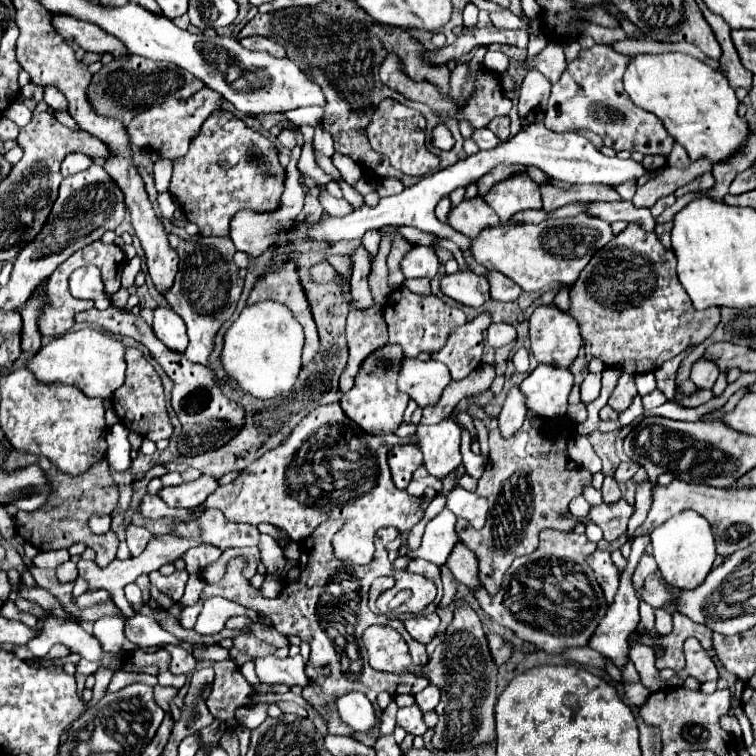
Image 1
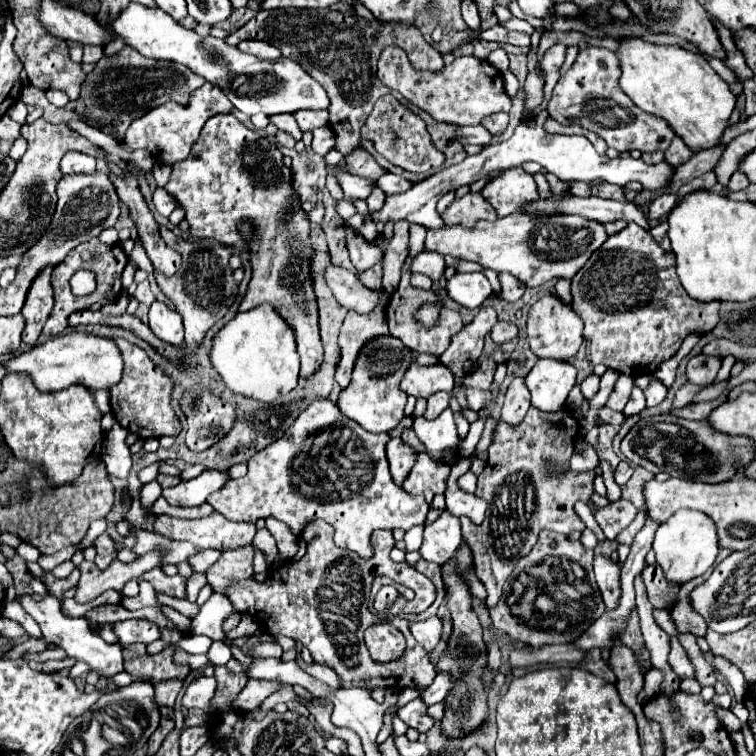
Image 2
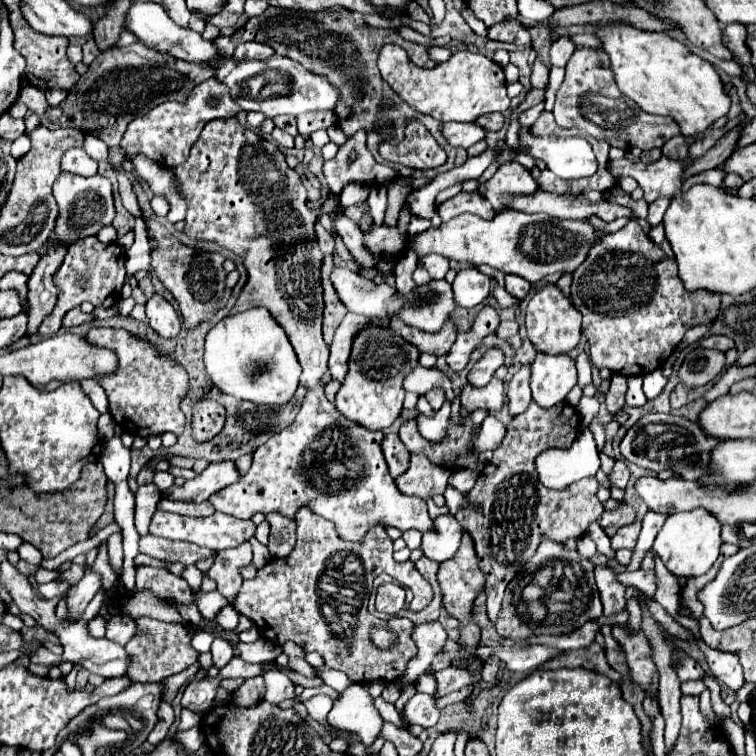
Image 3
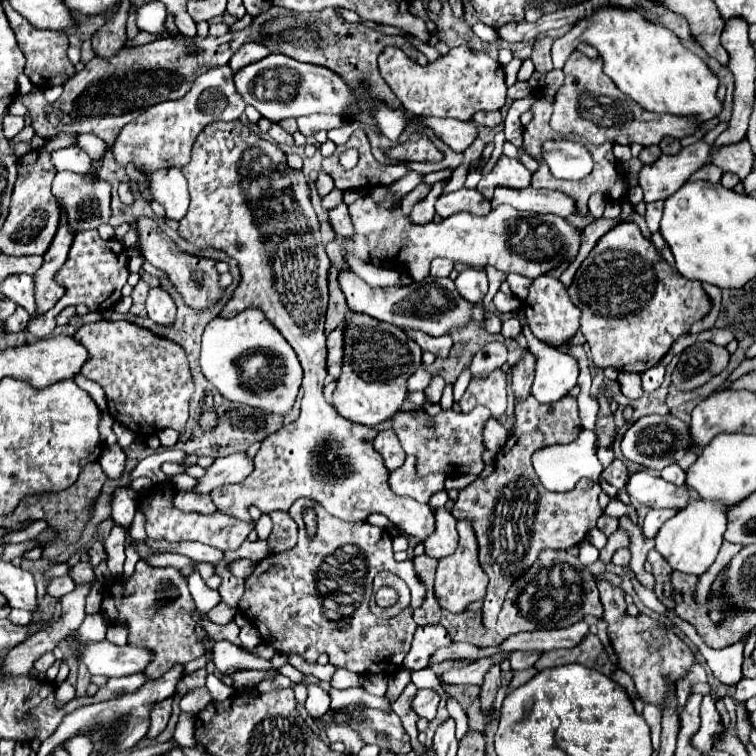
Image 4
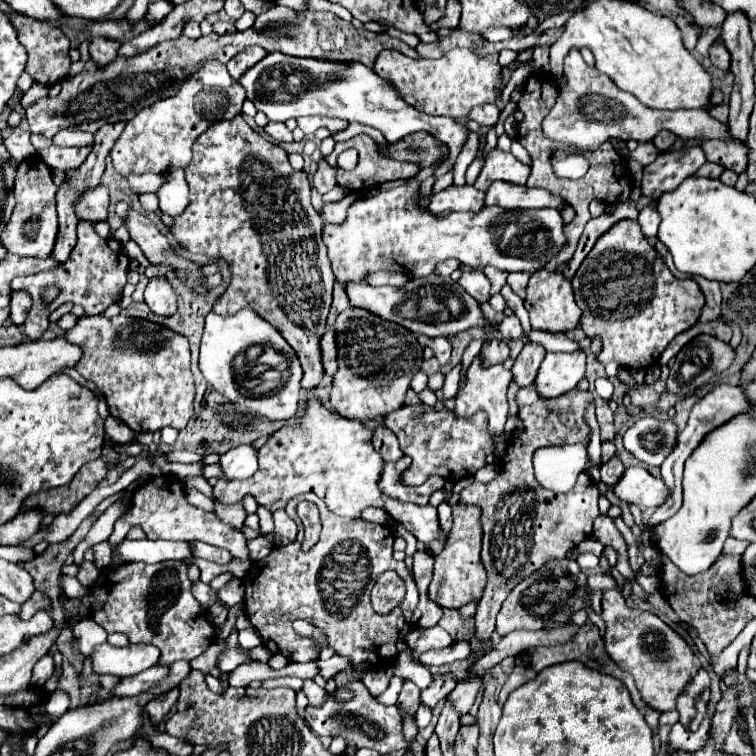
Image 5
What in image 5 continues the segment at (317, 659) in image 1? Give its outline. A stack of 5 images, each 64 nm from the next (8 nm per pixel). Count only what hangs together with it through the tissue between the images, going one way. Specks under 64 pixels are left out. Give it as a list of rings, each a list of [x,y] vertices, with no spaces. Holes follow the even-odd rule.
[[[300,494],[294,496],[288,504],[285,511],[298,525],[298,533],[296,540],[286,544],[286,546],[274,546],[268,558],[262,558],[260,562],[254,562],[254,576],[250,582],[244,582],[246,586],[246,596],[244,596],[244,610],[248,620],[252,622],[252,626],[258,630],[264,646],[272,652],[272,654],[282,654],[288,660],[294,662],[306,662],[312,660],[316,654],[316,648],[310,640],[298,636],[292,628],[292,622],[298,618],[310,620],[312,624],[320,626],[326,634],[328,634],[328,646],[332,646],[338,654],[348,656],[354,664],[358,662],[370,662],[372,666],[386,666],[390,664],[390,660],[394,660],[398,656],[398,652],[402,652],[406,648],[406,632],[412,628],[412,612],[418,604],[418,590],[416,584],[406,568],[404,562],[396,562],[392,556],[392,542],[394,542],[394,534],[390,530],[390,526],[386,524],[376,524],[376,522],[366,522],[362,518],[356,520],[344,520],[342,516],[336,516],[334,512],[330,512],[326,508],[326,504],[318,498],[318,510],[320,510],[320,518],[322,518],[322,534],[320,540],[316,542],[316,546],[310,552],[303,552],[301,545],[303,542],[303,530],[301,530],[301,522],[294,512],[296,502],[300,500],[316,500],[314,494]],[[386,570],[394,570],[398,572],[398,576],[404,580],[406,584],[406,596],[404,600],[390,612],[390,614],[376,614],[370,608],[370,588],[374,586],[376,578],[386,572]]]

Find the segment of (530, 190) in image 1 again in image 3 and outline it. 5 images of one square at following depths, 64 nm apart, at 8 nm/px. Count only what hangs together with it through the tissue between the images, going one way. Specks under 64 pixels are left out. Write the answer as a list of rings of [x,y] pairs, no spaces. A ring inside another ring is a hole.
[[[506,162],[498,168],[498,172],[480,184],[478,192],[494,206],[496,212],[504,210],[506,196],[516,196],[516,194],[532,194],[536,192],[536,180],[532,178],[530,170],[526,170],[518,162]]]

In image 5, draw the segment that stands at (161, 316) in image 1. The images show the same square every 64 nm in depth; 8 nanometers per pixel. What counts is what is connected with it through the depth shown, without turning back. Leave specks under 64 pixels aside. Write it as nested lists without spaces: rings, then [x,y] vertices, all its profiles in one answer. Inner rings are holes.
[[[156,276],[148,280],[144,302],[154,314],[160,314],[160,316],[172,316],[176,312],[176,294],[170,282],[166,280],[166,276]]]

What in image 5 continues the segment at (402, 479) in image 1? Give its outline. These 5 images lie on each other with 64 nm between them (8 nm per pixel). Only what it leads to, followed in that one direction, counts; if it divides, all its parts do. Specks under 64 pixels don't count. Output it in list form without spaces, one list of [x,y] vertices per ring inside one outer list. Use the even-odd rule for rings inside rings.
[[[378,426],[374,430],[372,444],[380,452],[380,456],[384,458],[384,462],[392,462],[392,460],[398,460],[402,456],[402,452],[398,448],[398,438],[386,426]]]

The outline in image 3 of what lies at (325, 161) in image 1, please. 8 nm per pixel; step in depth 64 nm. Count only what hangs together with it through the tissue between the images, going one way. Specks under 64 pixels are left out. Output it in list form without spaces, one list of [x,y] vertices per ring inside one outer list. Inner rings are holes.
[[[350,182],[342,194],[340,194],[340,204],[346,208],[346,206],[352,206],[356,202],[362,202],[368,198],[368,186],[362,186],[362,184],[356,184],[356,182]]]

